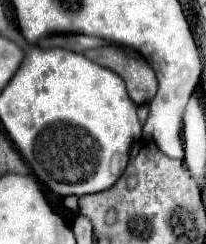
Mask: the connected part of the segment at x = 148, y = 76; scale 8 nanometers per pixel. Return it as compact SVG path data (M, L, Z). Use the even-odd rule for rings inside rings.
M114 46L86 50L84 56L104 68L114 70L118 76L122 76L128 88L128 96L132 98L134 104L142 106L154 98L158 82L156 82L154 70L144 58L128 58L122 50Z

